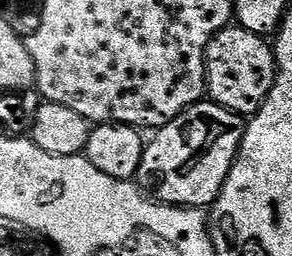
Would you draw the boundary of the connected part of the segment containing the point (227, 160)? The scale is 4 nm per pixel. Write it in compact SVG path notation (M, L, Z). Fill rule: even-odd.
M209 99L199 101L197 105L188 107L179 117L172 119L172 123L157 130L151 136L154 138L149 138L136 178L137 184L160 205L180 205L183 209L213 206L222 189L225 188L234 162L238 159L238 153L242 150L247 126L247 122L231 109L215 105Z

